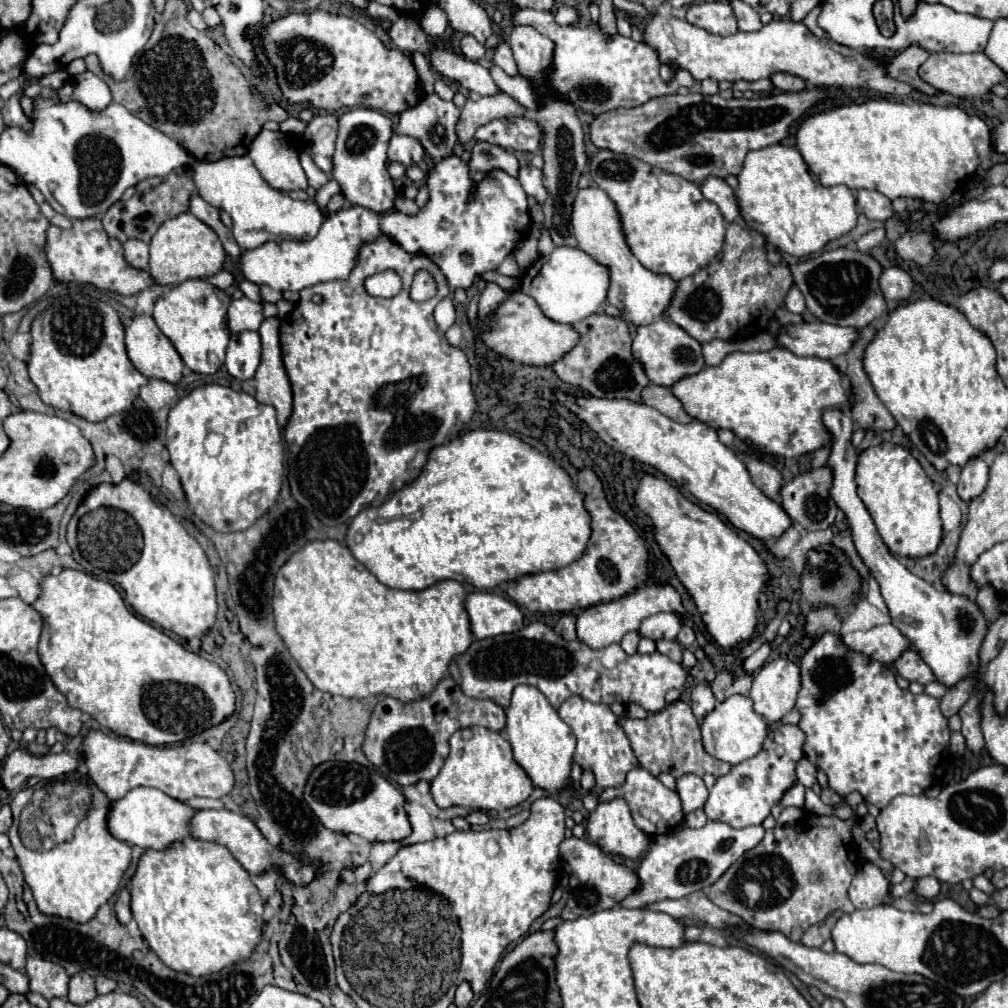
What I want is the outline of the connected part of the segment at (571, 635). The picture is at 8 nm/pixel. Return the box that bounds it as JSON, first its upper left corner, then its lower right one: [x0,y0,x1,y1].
[555,613,577,641]

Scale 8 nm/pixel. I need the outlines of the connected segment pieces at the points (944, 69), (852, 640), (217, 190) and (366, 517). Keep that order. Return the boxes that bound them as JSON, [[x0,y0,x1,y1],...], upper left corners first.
[[919,53,1005,97],[841,625,909,665],[193,155,323,249],[345,429,591,591]]

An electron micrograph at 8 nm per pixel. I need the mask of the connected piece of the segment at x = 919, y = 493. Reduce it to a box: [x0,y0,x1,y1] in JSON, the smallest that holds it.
[855,443,943,557]

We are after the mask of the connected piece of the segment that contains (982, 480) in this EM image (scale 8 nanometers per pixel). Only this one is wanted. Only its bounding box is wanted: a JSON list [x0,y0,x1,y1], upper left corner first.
[957,459,989,501]

